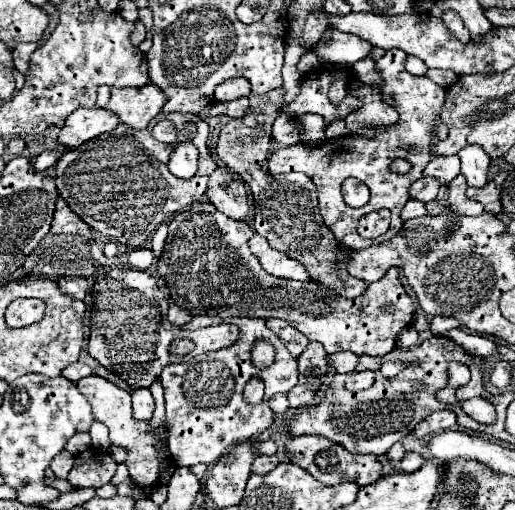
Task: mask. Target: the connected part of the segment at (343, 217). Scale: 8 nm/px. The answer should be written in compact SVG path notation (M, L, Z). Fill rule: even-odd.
M390 50L384 56L376 58L376 72L382 80L380 94L382 94L384 102L394 104L394 108L400 114L400 120L396 124L376 126L372 138L368 138L364 134L348 134L348 136L342 136L342 138L336 138L336 140L326 140L318 146L308 146L308 144L298 142L298 144L292 144L292 146L278 148L268 158L268 172L272 176L292 172L292 170L302 170L304 174L310 174L310 180L318 188L318 202L320 202L322 220L332 230L336 240L342 242L344 246L348 246L350 250L364 250L372 244L388 242L394 236L394 232L398 232L398 228L402 226L400 210L410 200L408 188L414 180L422 178L422 168L432 158L430 152L434 150L436 122L438 122L440 110L444 108L444 102L446 102L446 90L442 86L434 84L432 80L428 80L426 76L410 74L404 68L404 62L406 62L406 52L402 52L402 50ZM396 156L402 156L402 158L412 162L412 170L406 176L398 176L398 174L392 174L388 170L388 166L392 164L392 160ZM350 176L358 178L360 182L364 182L372 190L370 202L362 208L350 208L340 198L340 186ZM380 208L388 208L392 212L390 228L380 238L364 240L356 232L358 218L372 212L372 210L380 210Z

